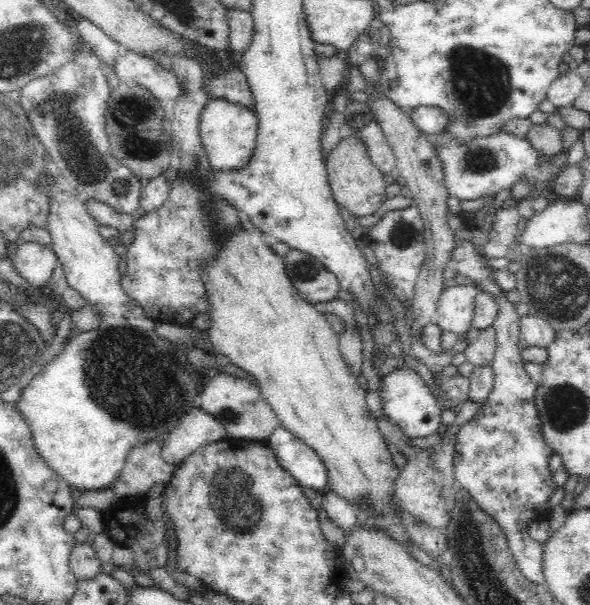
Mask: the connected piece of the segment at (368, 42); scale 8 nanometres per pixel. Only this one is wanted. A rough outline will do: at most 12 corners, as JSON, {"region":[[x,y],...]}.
{"region":[[376,17],[349,47],[348,66],[388,49],[389,27]]}

